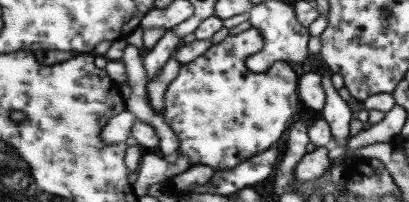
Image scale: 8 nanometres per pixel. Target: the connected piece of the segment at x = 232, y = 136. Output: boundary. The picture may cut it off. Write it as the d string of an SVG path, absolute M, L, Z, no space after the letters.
M251 27L239 34L229 35L204 56L181 66L179 76L171 83L166 94L166 122L179 133L182 140L181 149L172 156L174 160L176 156L184 154L191 160L190 168L194 164L203 163L216 171L231 170L287 138L302 105L305 104L299 93L302 79L296 73L295 65L286 61L276 62L265 73L255 73L247 65L248 59L261 53L266 45L267 38L262 31Z

